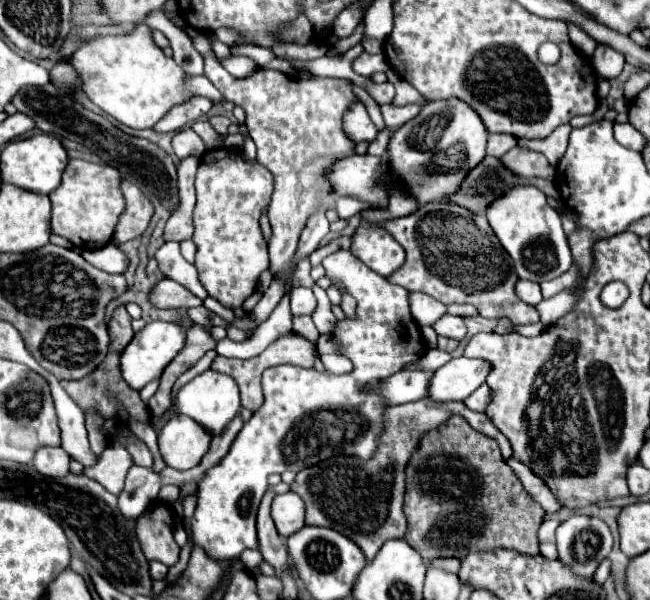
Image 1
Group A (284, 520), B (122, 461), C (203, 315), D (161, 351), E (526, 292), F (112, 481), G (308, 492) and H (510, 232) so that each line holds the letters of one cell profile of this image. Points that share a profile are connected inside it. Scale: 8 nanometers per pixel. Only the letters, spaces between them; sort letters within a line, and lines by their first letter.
A
B F
C
D
E
G
H

